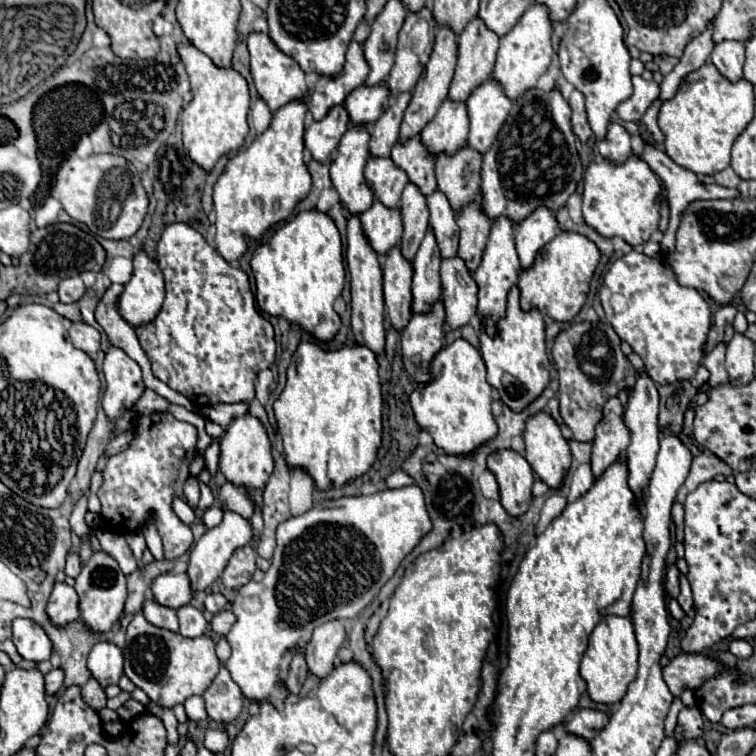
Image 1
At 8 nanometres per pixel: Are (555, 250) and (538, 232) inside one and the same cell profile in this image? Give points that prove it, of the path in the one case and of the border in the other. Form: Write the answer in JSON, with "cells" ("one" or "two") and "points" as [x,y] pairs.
{"cells":"two","points":[[521,269],[527,270],[527,268],[533,266],[539,252],[555,238],[559,230]]}

